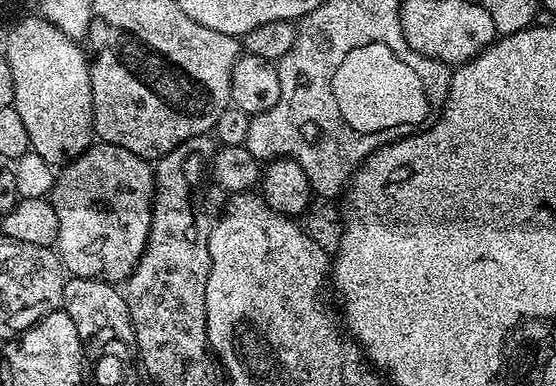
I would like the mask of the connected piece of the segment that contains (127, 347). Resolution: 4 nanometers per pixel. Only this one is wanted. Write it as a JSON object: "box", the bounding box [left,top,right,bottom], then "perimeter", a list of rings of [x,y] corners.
{"box":[62,276,136,363],"perimeter":[[[68,276],[63,283],[62,312],[73,319],[77,335],[83,340],[86,352],[92,358],[114,357],[120,363],[126,363],[136,356],[135,332],[129,319],[129,307],[123,297],[122,288],[110,281],[98,281],[92,277]]]}

